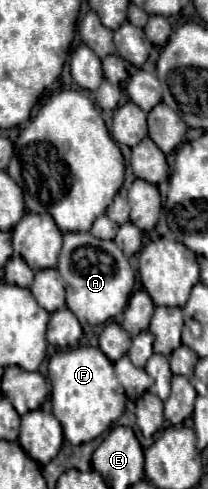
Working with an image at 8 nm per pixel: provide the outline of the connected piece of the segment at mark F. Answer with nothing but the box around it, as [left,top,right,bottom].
[48,347,126,445]

